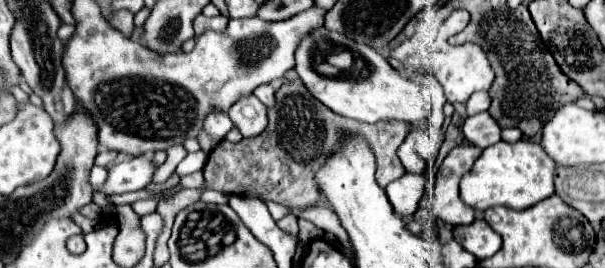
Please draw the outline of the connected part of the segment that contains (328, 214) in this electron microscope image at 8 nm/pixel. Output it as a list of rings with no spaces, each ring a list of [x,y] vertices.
[[[311,206],[311,208],[305,208],[301,210],[299,218],[305,218],[309,222],[313,222],[317,228],[325,230],[325,232],[331,232],[337,236],[337,240],[341,242],[343,248],[349,248],[349,242],[347,242],[347,232],[341,228],[339,224],[339,218],[333,214],[331,208],[321,208],[321,206]]]

